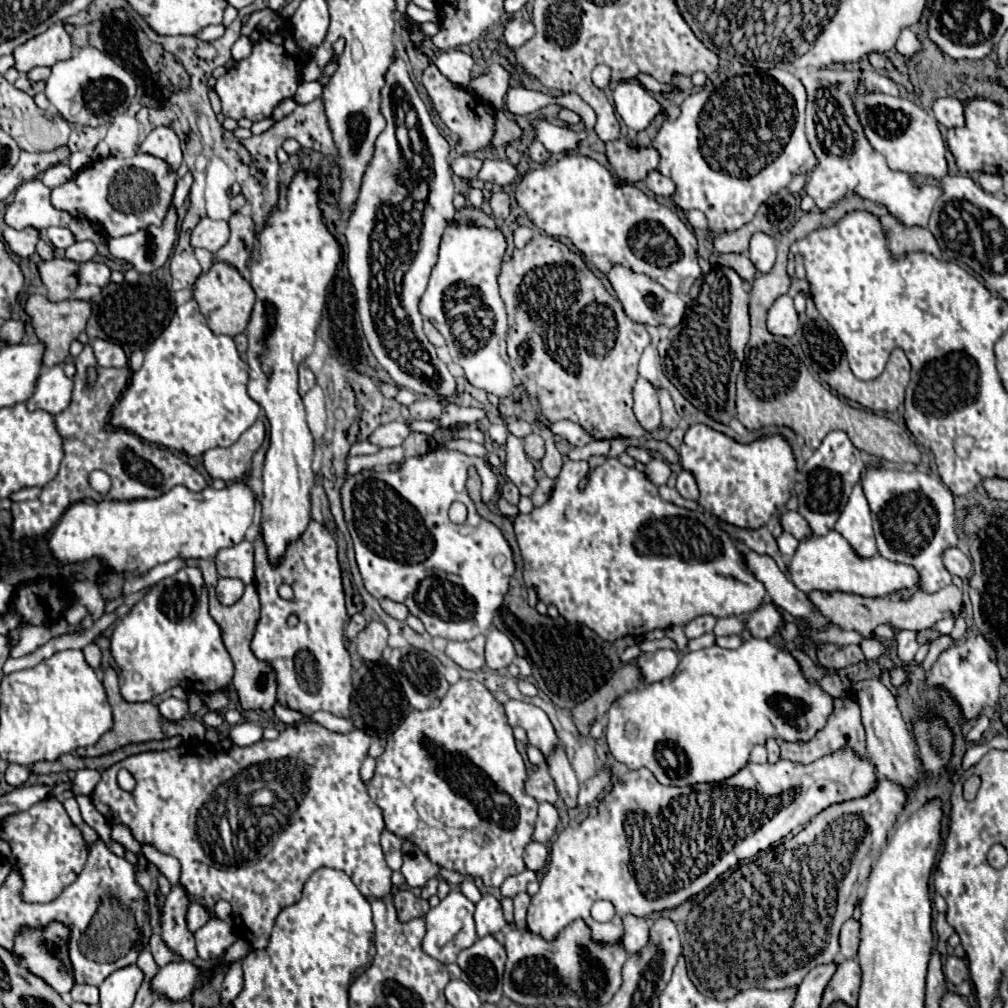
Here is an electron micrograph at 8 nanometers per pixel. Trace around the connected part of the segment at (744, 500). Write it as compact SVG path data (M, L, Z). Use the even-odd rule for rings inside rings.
M693 424L687 434L685 440L679 448L679 462L683 466L683 470L689 470L695 480L697 480L697 488L701 492L699 496L699 504L713 512L717 518L721 518L723 522L729 522L737 528L759 528L765 526L769 522L769 518L775 514L775 508L781 510L785 508L791 490L795 486L795 472L797 472L797 462L791 450L791 444L781 436L763 436L759 440L753 440L751 444L741 444L735 442L733 438L705 426L705 424Z

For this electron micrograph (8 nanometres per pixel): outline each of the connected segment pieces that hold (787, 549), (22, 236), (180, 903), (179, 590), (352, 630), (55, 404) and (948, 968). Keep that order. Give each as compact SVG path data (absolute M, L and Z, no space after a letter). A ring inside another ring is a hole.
M783 532L783 534L777 538L777 544L779 544L781 554L785 554L785 556L789 556L789 558L795 554L795 548L799 546L799 542L797 542L791 534L787 534L787 532Z
M5 228L5 232L3 232L3 238L9 244L9 248L21 258L29 258L31 254L35 254L39 236L41 236L41 232L37 228L23 228L23 230Z
M173 884L171 894L165 900L163 906L163 918L161 918L161 938L163 942L179 952L185 960L195 960L197 950L195 950L195 938L187 930L187 906L191 904L187 892L179 886Z
M185 566L171 578L165 578L155 584L151 592L115 626L111 634L111 654L117 666L121 668L121 694L127 702L147 702L153 696L163 694L171 686L181 686L199 694L211 694L231 686L233 662L223 644L221 628L207 610L203 586L205 584L201 570Z
M353 614L351 618L349 618L349 624L347 624L347 640L355 640L357 638L357 634L365 628L365 624L367 624L367 620L365 620L365 616L361 616L361 614Z
M61 366L45 368L37 380L35 394L27 400L27 408L59 414L69 406L71 390L73 390L73 380L65 376Z
M949 956L943 964L943 972L945 972L945 978L959 986L963 980L969 980L969 968L967 968L967 962L957 958L957 956Z

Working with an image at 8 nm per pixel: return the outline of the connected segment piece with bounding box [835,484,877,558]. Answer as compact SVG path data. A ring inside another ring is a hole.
M855 484L847 506L841 512L841 518L835 524L835 530L853 546L853 550L869 558L877 552L875 536L873 536L873 524L871 524L871 512L867 498L863 494L861 484Z

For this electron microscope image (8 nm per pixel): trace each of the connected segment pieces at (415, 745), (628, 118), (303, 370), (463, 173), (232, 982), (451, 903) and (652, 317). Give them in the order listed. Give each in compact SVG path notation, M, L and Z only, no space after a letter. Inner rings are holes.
M459 680L457 684L453 684L447 692L447 696L441 700L439 706L429 708L429 710L413 710L403 724L387 738L387 748L385 752L377 758L377 768L375 768L375 776L369 782L369 796L373 802L377 802L377 806L383 810L383 820L389 832L393 832L395 836L399 836L401 840L411 840L411 844L419 846L427 858L435 864L439 864L441 868L447 870L455 870L463 876L475 876L485 880L487 888L493 886L501 886L503 880L507 876L515 876L519 872L525 870L525 862L523 862L523 850L525 846L531 842L531 834L533 834L533 826L537 820L537 800L531 798L525 792L525 764L521 754L515 748L515 738L511 732L511 726L507 724L507 716L501 712L503 704L495 700L495 696L477 680Z
M637 80L619 82L613 90L613 100L615 110L625 122L625 126L635 132L645 130L651 120L661 112L659 102Z
M307 364L299 366L299 394L305 396L307 390L311 390L315 386L315 374L307 368Z
M463 154L463 156L457 156L451 162L451 166L453 166L453 172L457 176L469 180L469 178L473 178L479 172L479 168L483 166L483 160L477 158L477 156L473 156L473 154Z
M231 964L231 968L225 974L223 980L223 988L221 988L221 1002L227 1006L235 1000L235 996L241 992L243 988L243 970L241 964Z
M457 888L451 890L441 902L439 906L431 908L427 914L425 914L425 936L429 934L429 938L423 936L423 942L421 942L421 948L423 952L427 952L431 958L435 960L441 960L443 964L451 964L457 960L457 954L463 950L463 948L469 948L471 944L477 942L477 934L475 934L475 924L469 922L469 920L463 920L463 908L465 908L465 914L473 914L473 902L467 900ZM461 920L463 920L463 926L461 926ZM453 938L453 940L451 940ZM451 940L451 942L449 942Z
M615 264L611 268L611 272L607 272L607 278L617 294L617 300L623 304L625 314L639 324L651 324L651 326L659 326L665 324L669 328L677 326L683 318L685 312L685 302L679 294L675 292L667 292L667 288L663 288L661 284L655 284L655 280L651 280L649 276L631 272L631 268L623 268L621 264Z

